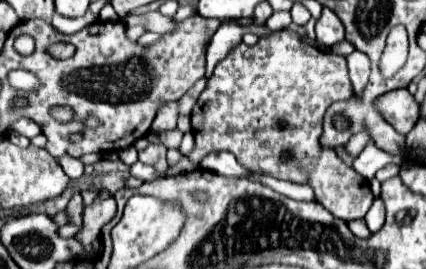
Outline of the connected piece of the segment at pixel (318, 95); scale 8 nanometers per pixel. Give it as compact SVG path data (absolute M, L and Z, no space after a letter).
M282 29L272 37L262 37L254 47L240 43L234 47L224 61L220 61L208 79L208 87L198 97L190 121L196 147L192 151L192 161L200 163L210 151L230 151L254 173L266 173L276 179L286 179L294 183L308 183L316 193L316 201L322 203L334 217L350 221L360 219L370 209L374 195L368 181L360 177L352 167L346 167L334 153L320 145L322 117L330 101L348 99L352 95L352 83L348 79L346 61L342 55L326 53L300 41L298 33Z

